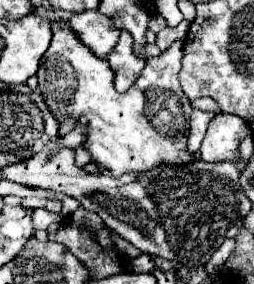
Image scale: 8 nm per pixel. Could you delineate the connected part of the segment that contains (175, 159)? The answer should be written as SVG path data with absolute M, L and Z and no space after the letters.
M54 21L52 33L52 43L38 69L40 93L56 117L88 117L88 141L84 147L96 163L106 165L114 177L122 177L124 173L144 173L158 165L182 167L196 161L196 155L190 155L186 147L192 105L178 83L182 39L176 39L158 57L148 59L134 85L126 93L118 93L108 63L94 57L94 53L90 53L90 49L72 33L66 21Z

